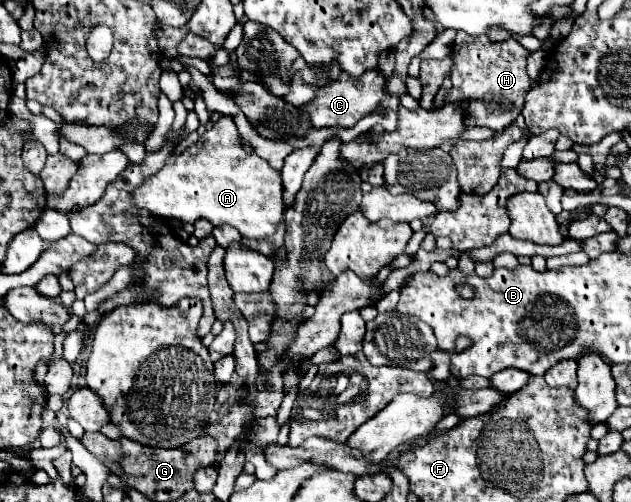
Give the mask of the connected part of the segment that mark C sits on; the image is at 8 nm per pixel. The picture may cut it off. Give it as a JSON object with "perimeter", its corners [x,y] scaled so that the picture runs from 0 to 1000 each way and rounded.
{"perimeter":[[[599,137],[582,139],[569,155],[556,155],[556,147],[547,147],[547,139],[540,139],[537,159],[512,171],[506,179],[506,191],[499,191],[499,199],[493,207],[480,211],[480,219],[490,223],[490,243],[496,247],[496,255],[512,255],[512,251],[556,255],[556,251],[563,251],[566,239],[593,223],[597,211],[631,223],[634,201],[610,199],[610,191],[604,183],[607,167],[610,167],[610,159]]]}

